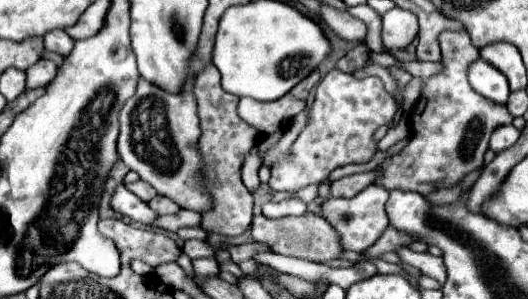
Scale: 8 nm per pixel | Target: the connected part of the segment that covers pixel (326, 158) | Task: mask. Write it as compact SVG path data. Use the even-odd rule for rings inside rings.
M338 69L330 71L316 87L316 97L308 115L308 123L292 145L292 159L272 167L270 187L274 191L294 195L306 185L326 181L328 173L338 165L368 163L378 151L374 131L382 125L390 125L394 115L394 99L386 93L378 77L358 81Z

